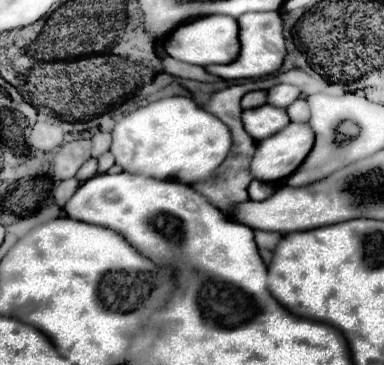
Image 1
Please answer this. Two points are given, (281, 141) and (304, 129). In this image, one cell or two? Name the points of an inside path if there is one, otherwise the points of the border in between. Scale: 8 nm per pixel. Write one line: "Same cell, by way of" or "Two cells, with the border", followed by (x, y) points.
Same cell, by way of (293, 141)

